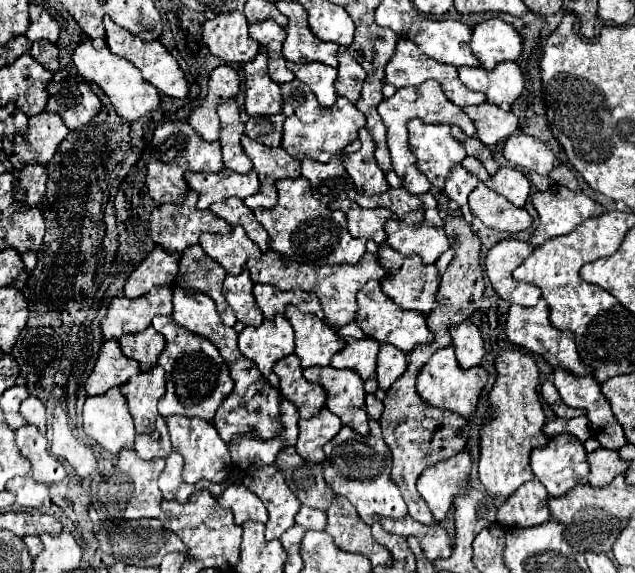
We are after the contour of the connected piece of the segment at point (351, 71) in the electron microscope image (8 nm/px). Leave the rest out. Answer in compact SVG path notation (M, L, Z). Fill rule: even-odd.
M339 48L339 74L335 80L335 88L339 96L345 96L351 102L357 102L361 98L361 86L365 82L365 70L359 66L359 62L345 50Z

